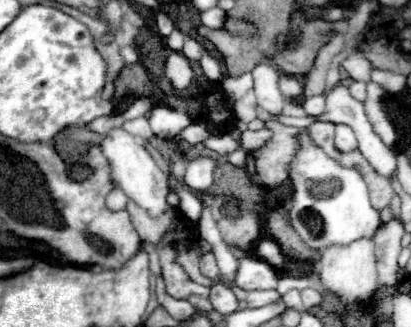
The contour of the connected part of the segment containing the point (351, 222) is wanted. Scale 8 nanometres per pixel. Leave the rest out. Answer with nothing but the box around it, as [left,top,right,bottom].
[289,132,381,250]

